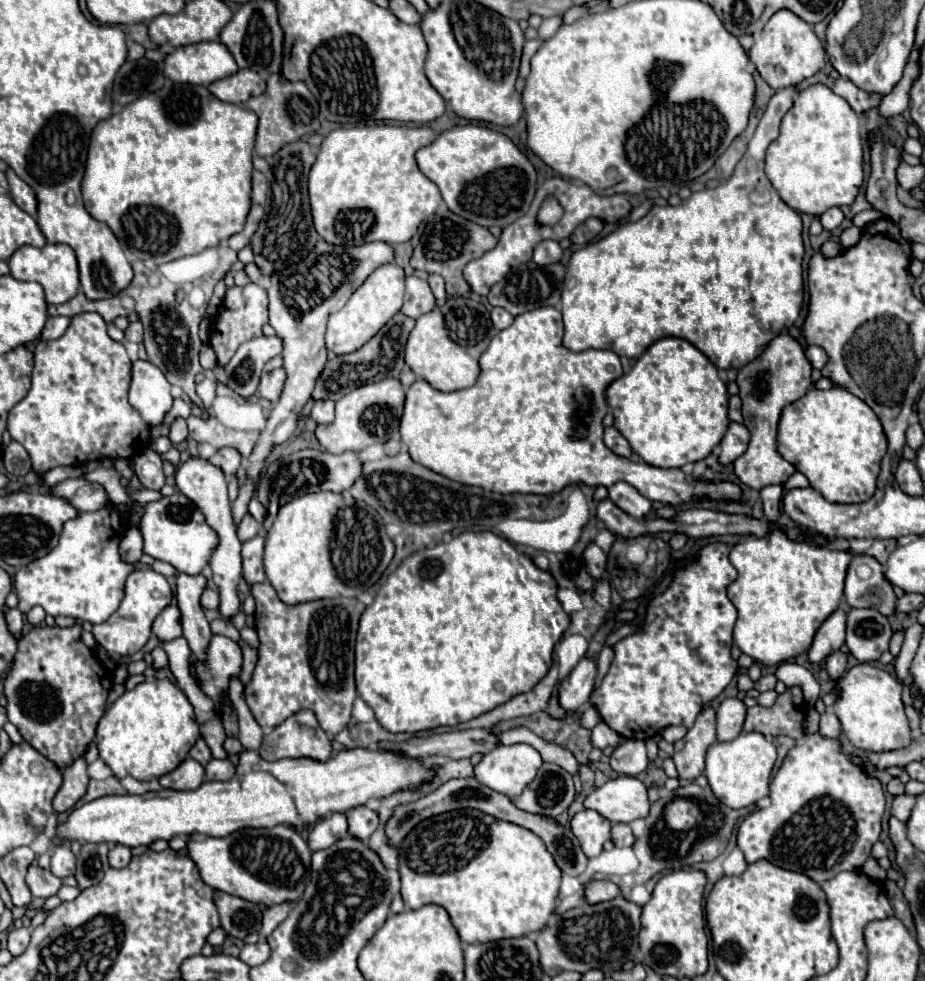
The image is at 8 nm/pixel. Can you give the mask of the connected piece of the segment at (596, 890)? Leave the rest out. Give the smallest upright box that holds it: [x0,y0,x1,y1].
[584,879,622,905]

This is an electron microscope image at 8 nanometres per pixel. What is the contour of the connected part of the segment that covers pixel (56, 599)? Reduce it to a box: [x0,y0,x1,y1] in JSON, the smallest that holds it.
[14,503,132,623]

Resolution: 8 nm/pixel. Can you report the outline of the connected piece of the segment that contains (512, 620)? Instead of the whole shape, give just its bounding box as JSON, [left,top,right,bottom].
[356,531,570,733]

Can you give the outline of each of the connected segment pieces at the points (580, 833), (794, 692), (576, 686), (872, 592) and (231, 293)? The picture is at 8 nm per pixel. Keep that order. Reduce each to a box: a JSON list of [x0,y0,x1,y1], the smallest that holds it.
[[570,809,612,859],[744,685,804,741],[558,657,596,713],[844,553,896,617],[210,283,268,367]]

